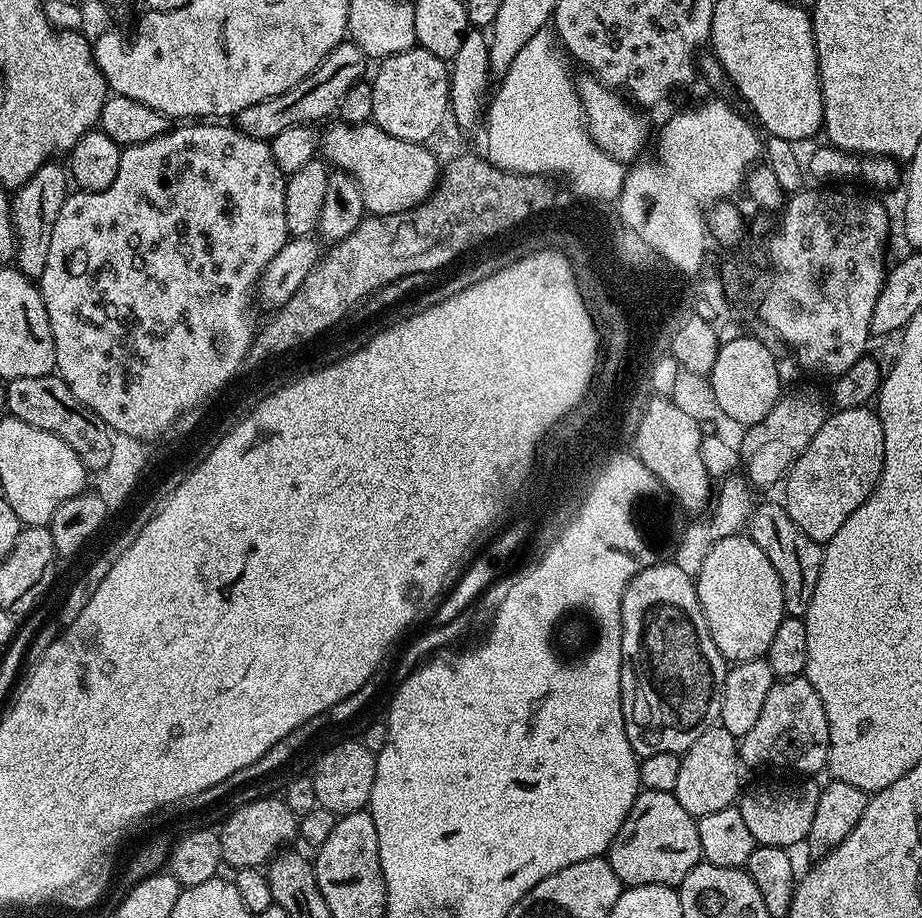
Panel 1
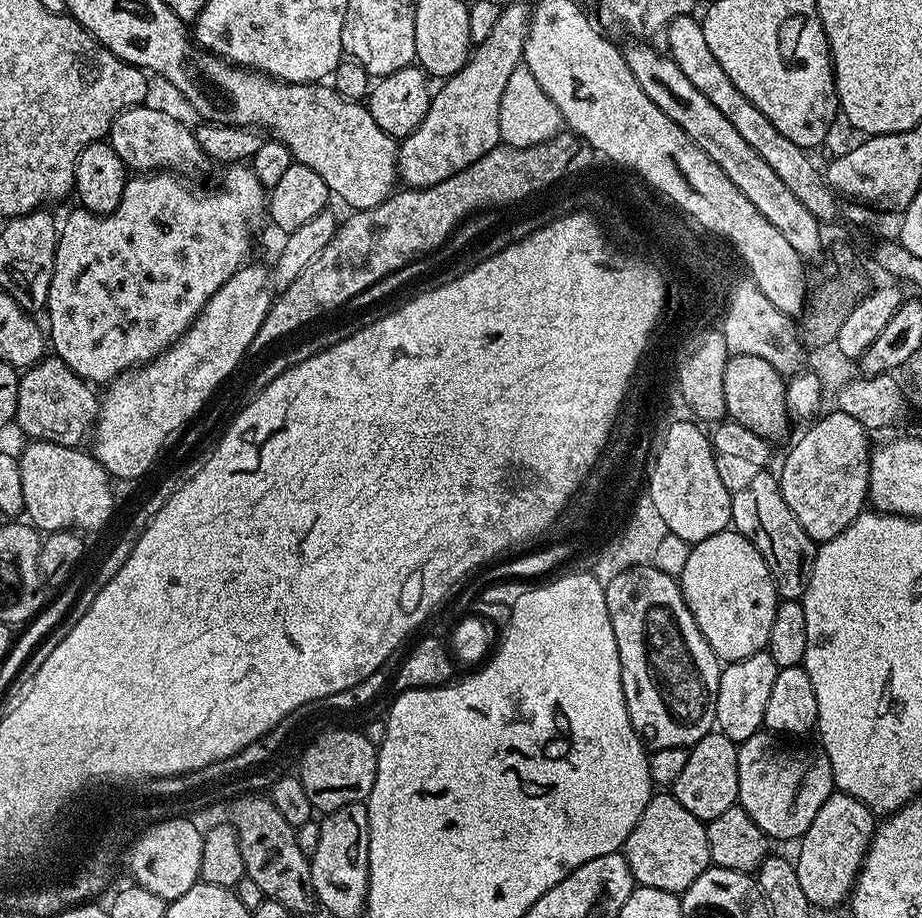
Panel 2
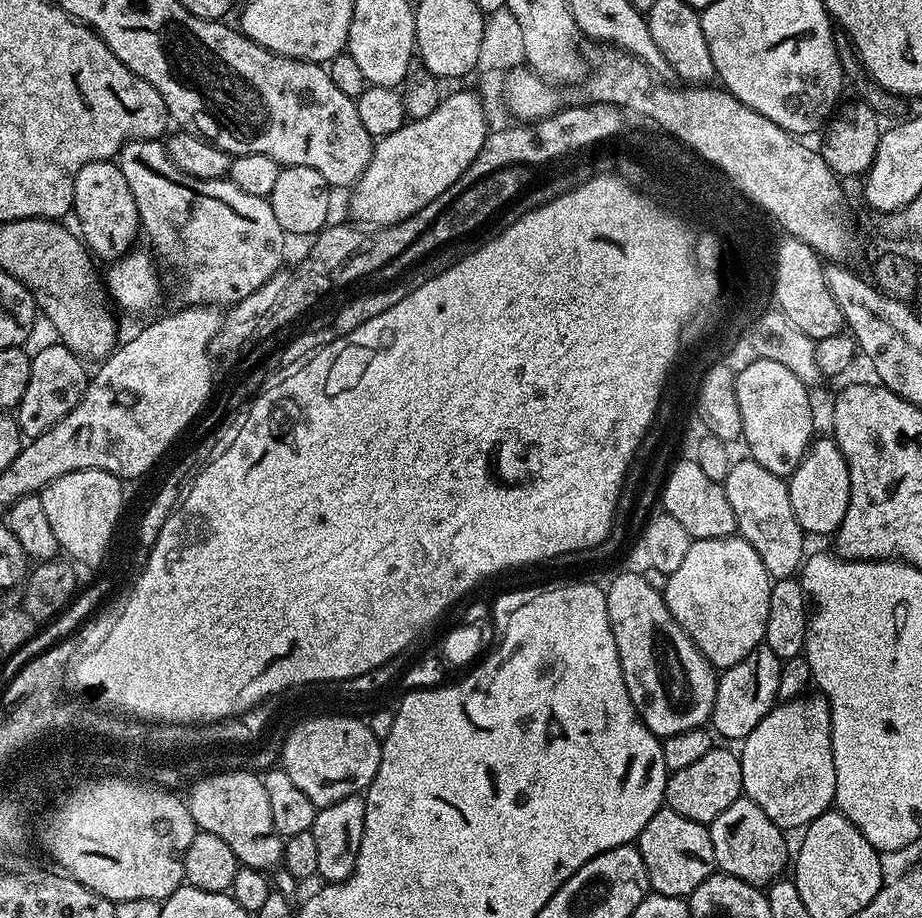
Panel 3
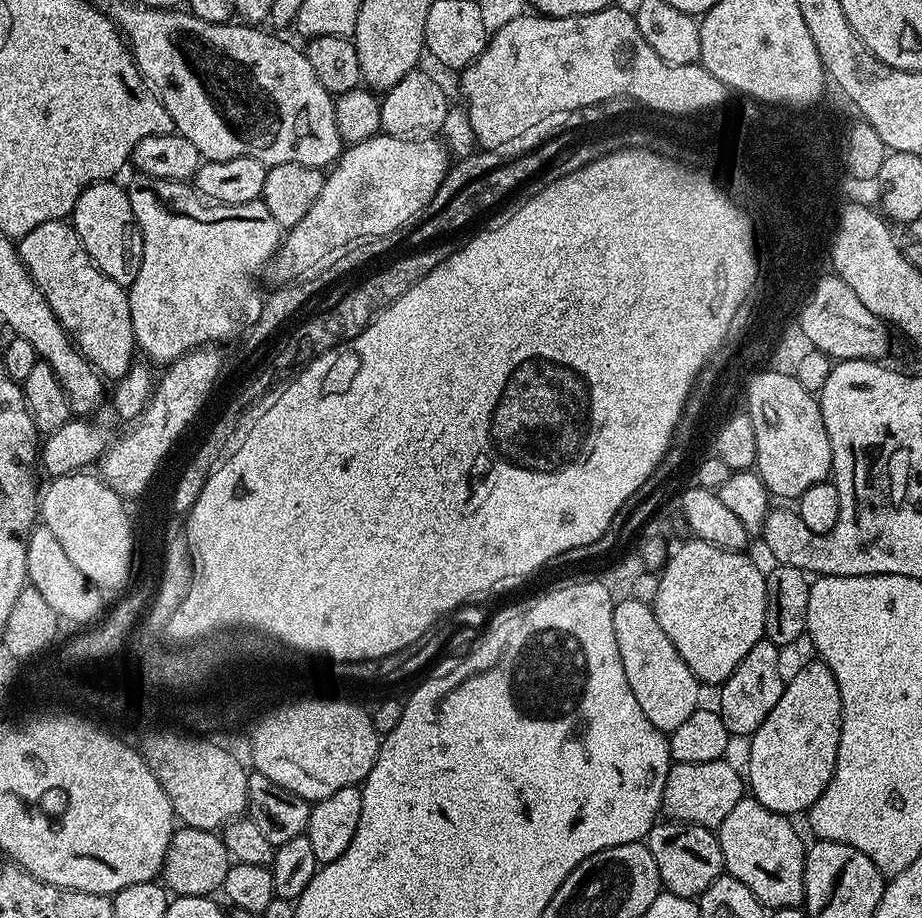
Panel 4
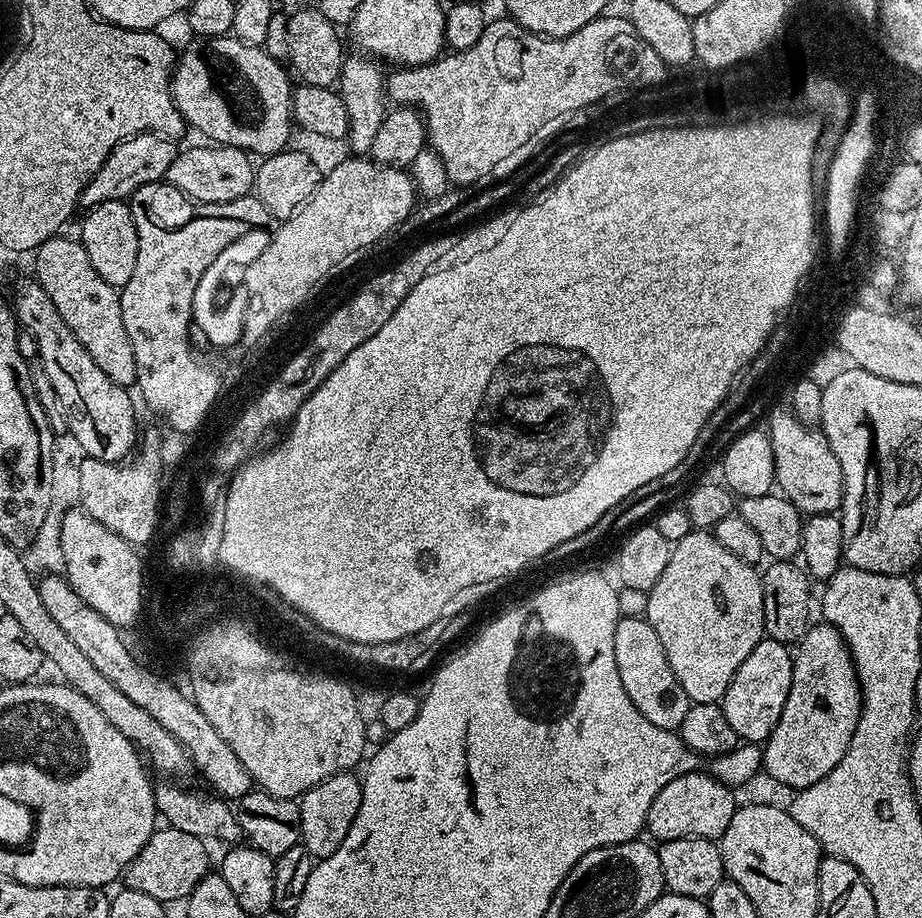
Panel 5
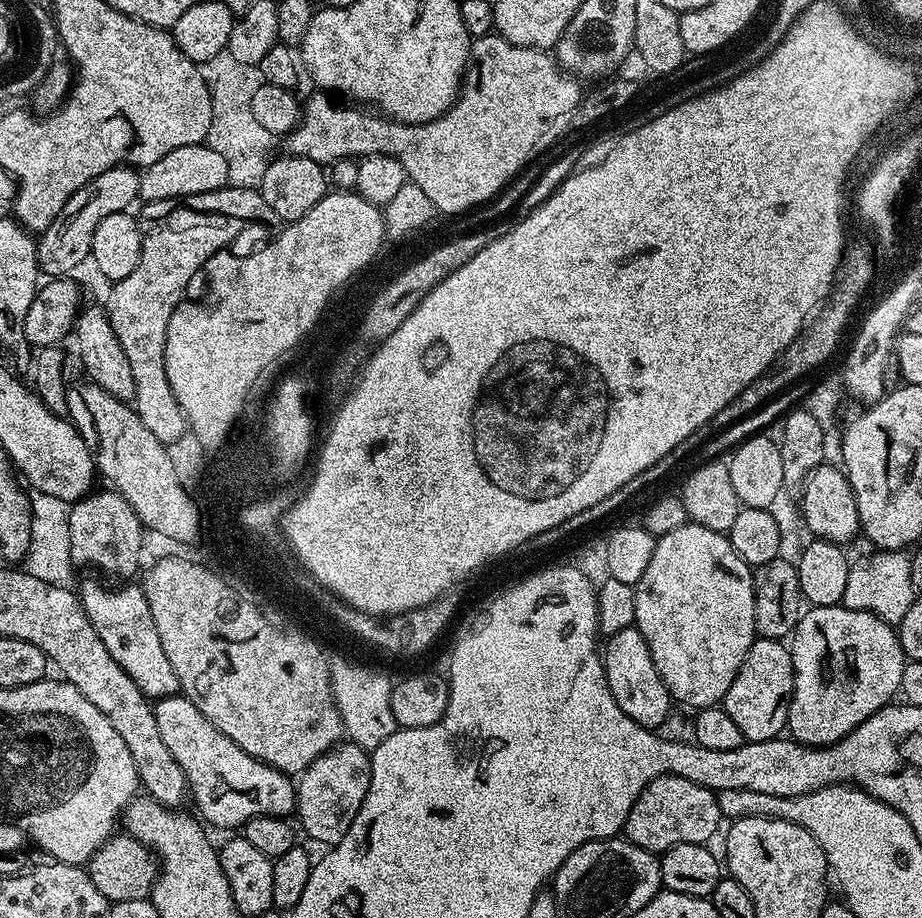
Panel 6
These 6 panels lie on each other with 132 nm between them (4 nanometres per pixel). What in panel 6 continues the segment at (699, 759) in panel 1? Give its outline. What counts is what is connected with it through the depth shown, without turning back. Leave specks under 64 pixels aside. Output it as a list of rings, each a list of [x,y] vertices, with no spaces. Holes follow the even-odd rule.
[[[687,775],[659,776],[650,781],[642,790],[638,802],[630,810],[622,832],[631,842],[648,852],[663,854],[667,848],[679,844],[707,845],[708,839],[722,823],[716,793],[711,788],[703,788],[695,779]]]

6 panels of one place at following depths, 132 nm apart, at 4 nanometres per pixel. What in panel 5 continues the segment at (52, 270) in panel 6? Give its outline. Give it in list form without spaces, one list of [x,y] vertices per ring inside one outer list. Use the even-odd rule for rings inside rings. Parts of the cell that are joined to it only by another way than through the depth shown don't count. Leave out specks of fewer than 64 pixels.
[[[143,132],[137,136],[131,136],[129,140],[123,140],[108,155],[98,174],[94,174],[92,181],[85,186],[78,201],[79,207],[91,210],[102,202],[127,201],[142,186],[161,183],[167,177],[178,151],[177,145],[172,144],[175,143],[169,137],[160,136],[157,132]]]

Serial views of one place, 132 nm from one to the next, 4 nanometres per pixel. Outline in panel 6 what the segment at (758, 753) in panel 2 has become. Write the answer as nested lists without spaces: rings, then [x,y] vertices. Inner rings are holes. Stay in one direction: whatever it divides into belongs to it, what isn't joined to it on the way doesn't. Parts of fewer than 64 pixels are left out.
[[[831,604],[821,608],[809,607],[801,615],[800,621],[796,623],[796,628],[791,634],[790,651],[792,653],[792,669],[794,670],[794,686],[792,687],[792,700],[788,703],[788,723],[786,728],[790,733],[791,739],[795,740],[797,744],[807,744],[809,746],[836,744],[847,732],[854,731],[863,720],[870,718],[870,714],[874,714],[879,708],[885,707],[895,697],[892,695],[897,695],[900,692],[902,670],[906,663],[906,657],[900,645],[900,637],[897,629],[889,621],[877,616],[871,610],[861,610],[851,606],[841,606],[840,604]]]

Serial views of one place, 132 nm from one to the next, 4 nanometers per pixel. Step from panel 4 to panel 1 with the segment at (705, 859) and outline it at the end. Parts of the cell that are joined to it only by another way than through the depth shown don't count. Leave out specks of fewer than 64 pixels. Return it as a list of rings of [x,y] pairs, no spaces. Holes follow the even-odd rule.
[[[649,788],[639,792],[630,814],[622,822],[618,834],[614,834],[612,844],[606,853],[608,865],[612,867],[614,874],[618,874],[621,885],[667,884],[679,886],[686,878],[686,874],[690,874],[690,870],[694,870],[694,866],[701,863],[702,860],[696,822],[697,817],[692,816],[682,807],[682,802],[678,802],[675,792],[663,792]]]

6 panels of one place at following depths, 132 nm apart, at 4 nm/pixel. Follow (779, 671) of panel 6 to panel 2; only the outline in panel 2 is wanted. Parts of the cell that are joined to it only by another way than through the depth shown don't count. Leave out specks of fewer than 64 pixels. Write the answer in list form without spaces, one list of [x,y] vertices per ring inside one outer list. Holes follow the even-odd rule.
[[[766,650],[750,654],[750,658],[734,660],[723,665],[718,682],[715,727],[737,746],[764,728],[766,701],[770,699],[770,689],[774,686],[777,671],[774,658],[770,658]]]

